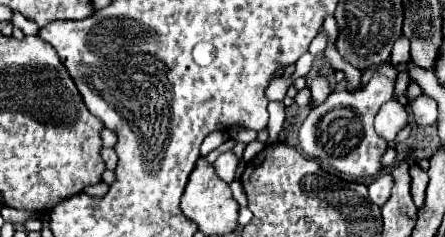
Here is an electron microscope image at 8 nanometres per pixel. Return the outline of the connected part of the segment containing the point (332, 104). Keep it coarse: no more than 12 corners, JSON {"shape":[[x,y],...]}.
{"shape":[[395,79],[333,91],[301,123],[305,155],[355,179],[389,143],[373,117]]}

